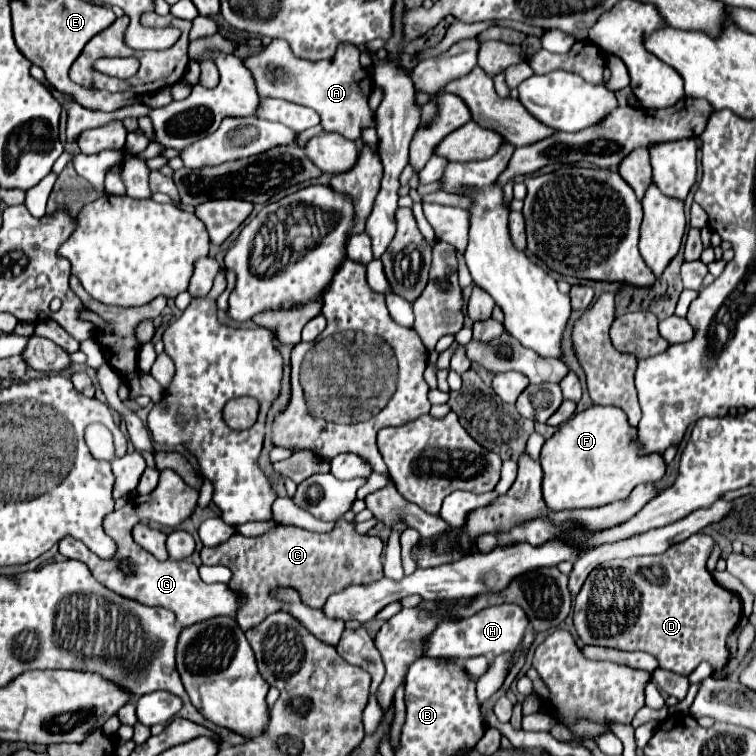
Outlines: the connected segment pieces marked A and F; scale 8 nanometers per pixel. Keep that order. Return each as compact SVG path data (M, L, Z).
M282 39L272 41L260 55L246 61L252 71L260 97L278 97L318 111L324 131L336 131L346 139L358 139L362 127L374 125L374 113L368 107L368 95L372 91L372 79L362 69L358 47L344 43L336 55L326 61L296 59Z
M592 405L576 413L546 439L540 465L544 471L542 491L550 511L602 507L626 499L640 483L658 483L666 473L662 453L642 455L638 429L628 423L620 407Z

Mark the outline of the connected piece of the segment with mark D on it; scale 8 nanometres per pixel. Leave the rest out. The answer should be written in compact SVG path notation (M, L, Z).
M696 533L660 555L612 559L596 567L596 571L588 575L574 601L574 627L580 639L586 645L614 647L622 651L646 651L658 659L662 669L678 675L690 675L702 661L708 661L714 673L720 673L730 659L726 641L740 623L742 601L732 591L720 587L706 569L712 547L714 539L710 535Z

